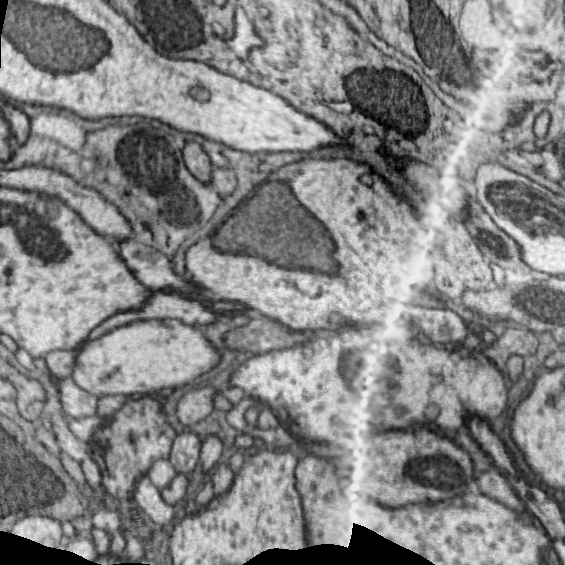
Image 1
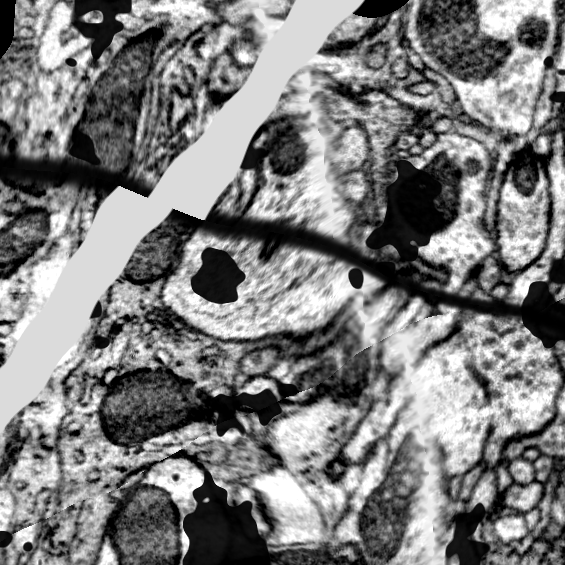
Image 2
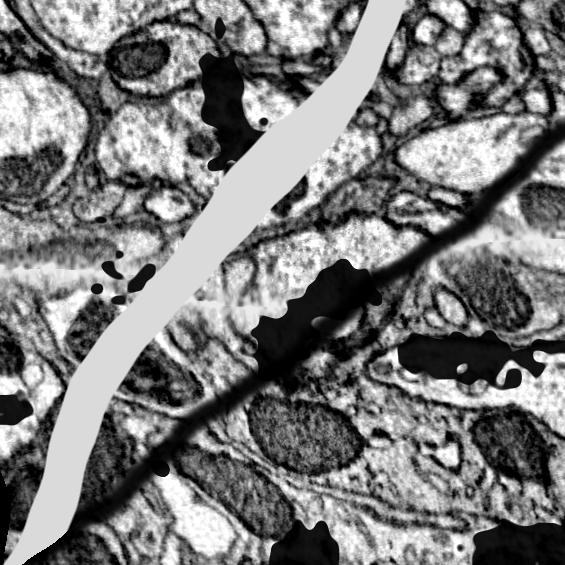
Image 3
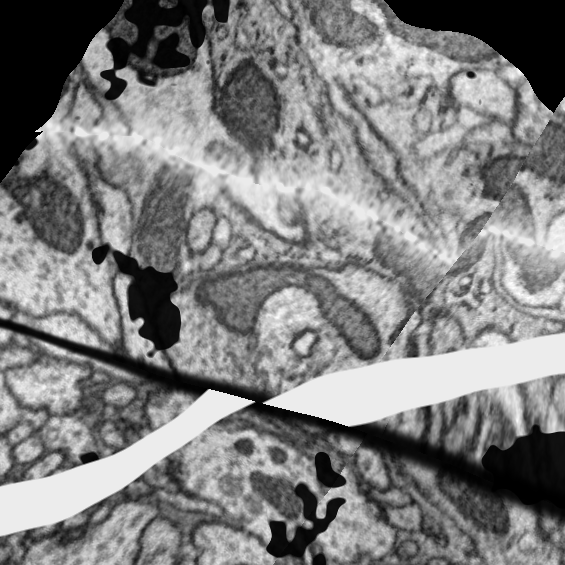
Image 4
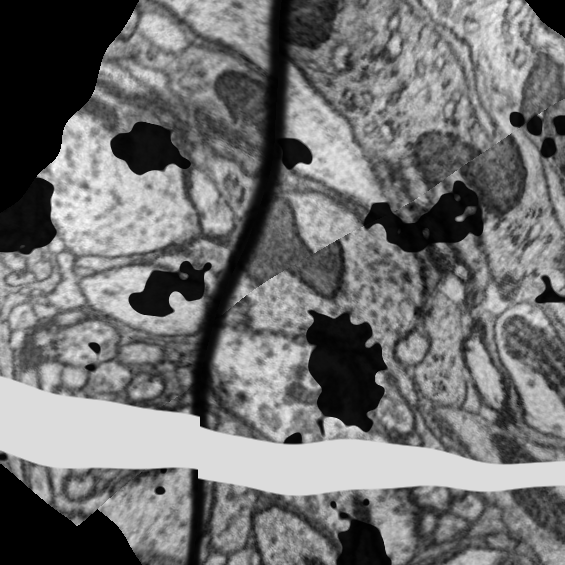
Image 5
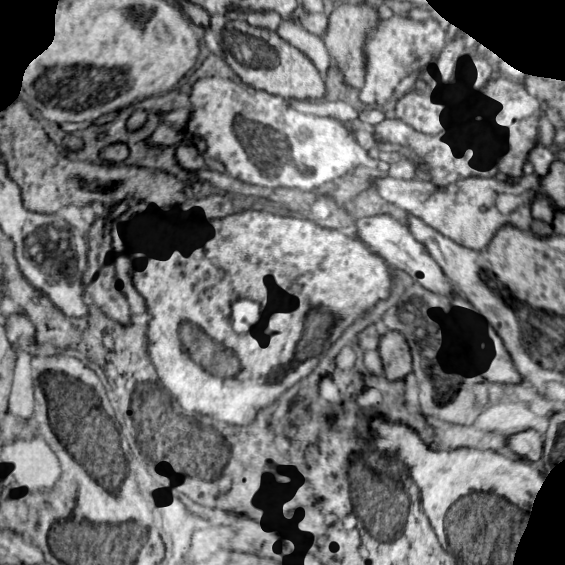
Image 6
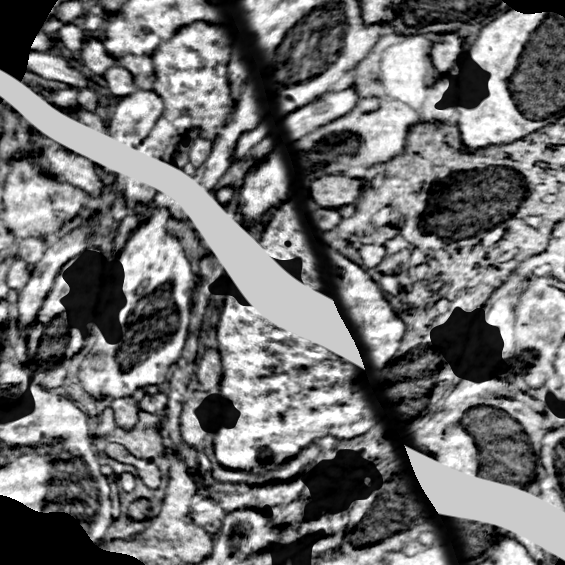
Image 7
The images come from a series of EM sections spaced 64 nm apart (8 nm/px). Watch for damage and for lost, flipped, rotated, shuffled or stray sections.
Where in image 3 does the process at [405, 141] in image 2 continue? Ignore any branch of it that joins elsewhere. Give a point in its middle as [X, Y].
[171, 205]

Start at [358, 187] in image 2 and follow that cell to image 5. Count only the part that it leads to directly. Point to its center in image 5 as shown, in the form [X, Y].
[410, 349]

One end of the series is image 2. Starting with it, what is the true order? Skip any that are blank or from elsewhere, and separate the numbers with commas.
2, 7, 6, 4, 3, 1, 5

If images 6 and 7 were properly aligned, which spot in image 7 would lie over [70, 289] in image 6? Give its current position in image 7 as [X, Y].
[288, 514]

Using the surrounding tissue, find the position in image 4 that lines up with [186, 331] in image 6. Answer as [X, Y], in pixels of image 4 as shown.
[365, 347]

